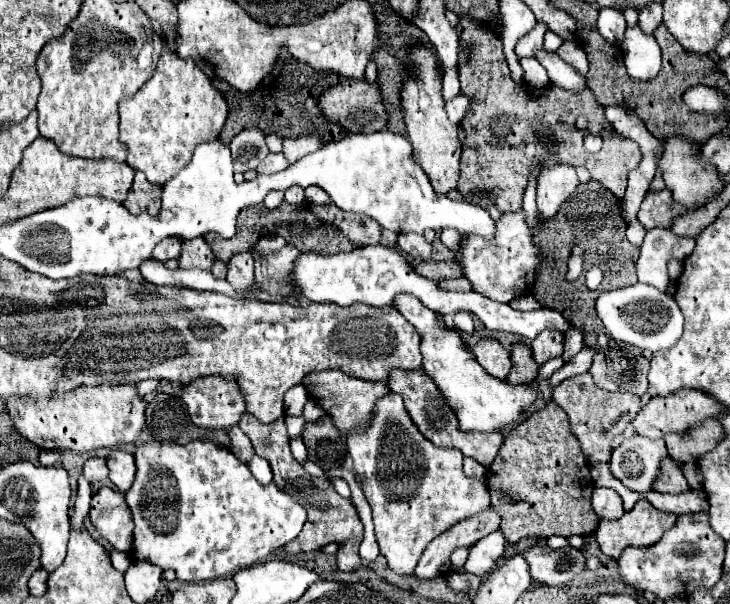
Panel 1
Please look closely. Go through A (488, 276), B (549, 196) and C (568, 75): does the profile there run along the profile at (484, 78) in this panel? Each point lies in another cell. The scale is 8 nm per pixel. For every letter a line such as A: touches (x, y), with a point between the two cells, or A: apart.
A: touches (512, 211)
B: touches (556, 165)
C: touches (566, 89)

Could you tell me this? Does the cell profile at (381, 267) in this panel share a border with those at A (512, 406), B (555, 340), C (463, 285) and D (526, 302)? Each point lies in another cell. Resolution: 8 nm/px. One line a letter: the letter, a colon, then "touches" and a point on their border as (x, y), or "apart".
A: touches (417, 299)
B: touches (545, 330)
C: touches (452, 290)
D: touches (523, 310)

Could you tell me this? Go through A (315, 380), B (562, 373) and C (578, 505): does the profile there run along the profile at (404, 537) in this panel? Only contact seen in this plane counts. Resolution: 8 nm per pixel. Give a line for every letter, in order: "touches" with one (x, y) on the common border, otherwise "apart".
A: touches (371, 418)
B: apart
C: touches (489, 492)

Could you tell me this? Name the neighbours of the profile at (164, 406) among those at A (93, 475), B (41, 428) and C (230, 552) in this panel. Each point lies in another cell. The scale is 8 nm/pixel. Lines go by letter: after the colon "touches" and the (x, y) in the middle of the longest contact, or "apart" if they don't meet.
A: apart
B: touches (144, 415)
C: touches (189, 442)

